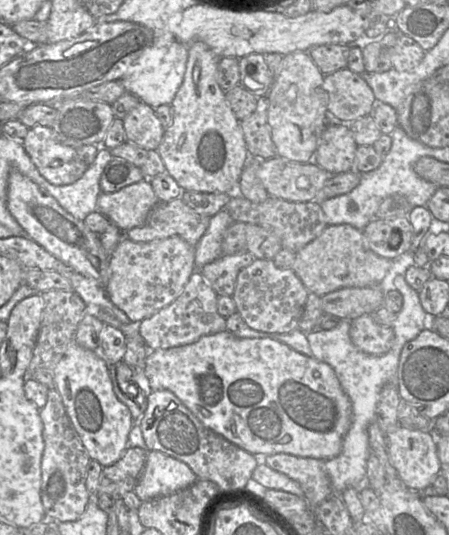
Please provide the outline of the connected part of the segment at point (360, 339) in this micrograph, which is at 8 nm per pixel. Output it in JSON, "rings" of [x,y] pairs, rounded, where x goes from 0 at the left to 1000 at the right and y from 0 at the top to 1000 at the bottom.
{"rings":[[[811,587],[782,598],[777,628],[797,652],[824,664],[862,660],[880,634],[875,613],[842,606],[831,587]]]}

